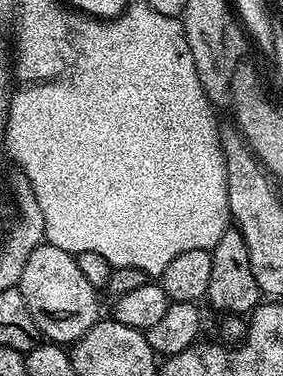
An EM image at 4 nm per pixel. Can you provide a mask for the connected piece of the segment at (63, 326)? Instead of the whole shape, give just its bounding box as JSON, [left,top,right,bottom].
[16,246,99,344]

